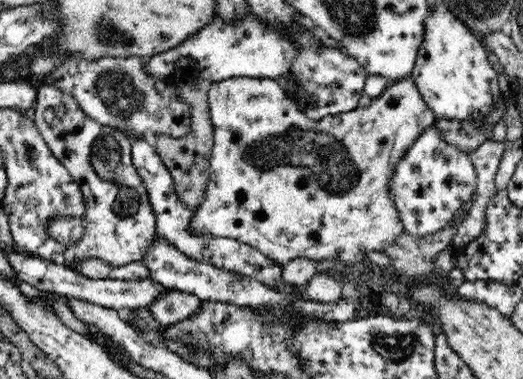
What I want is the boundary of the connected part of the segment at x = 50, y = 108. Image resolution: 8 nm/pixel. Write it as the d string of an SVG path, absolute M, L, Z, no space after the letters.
M38 84L35 118L45 146L80 187L84 196L84 233L76 243L64 244L64 264L82 259L102 259L116 267L141 262L157 237L155 215L140 172L132 162L133 143L128 135L92 120L70 94Z

